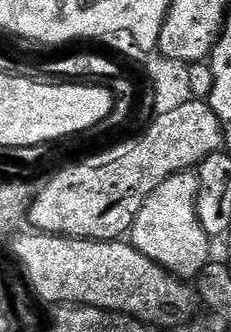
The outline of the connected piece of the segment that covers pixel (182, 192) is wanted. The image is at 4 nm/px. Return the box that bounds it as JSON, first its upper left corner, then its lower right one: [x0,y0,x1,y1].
[129,171,212,282]

